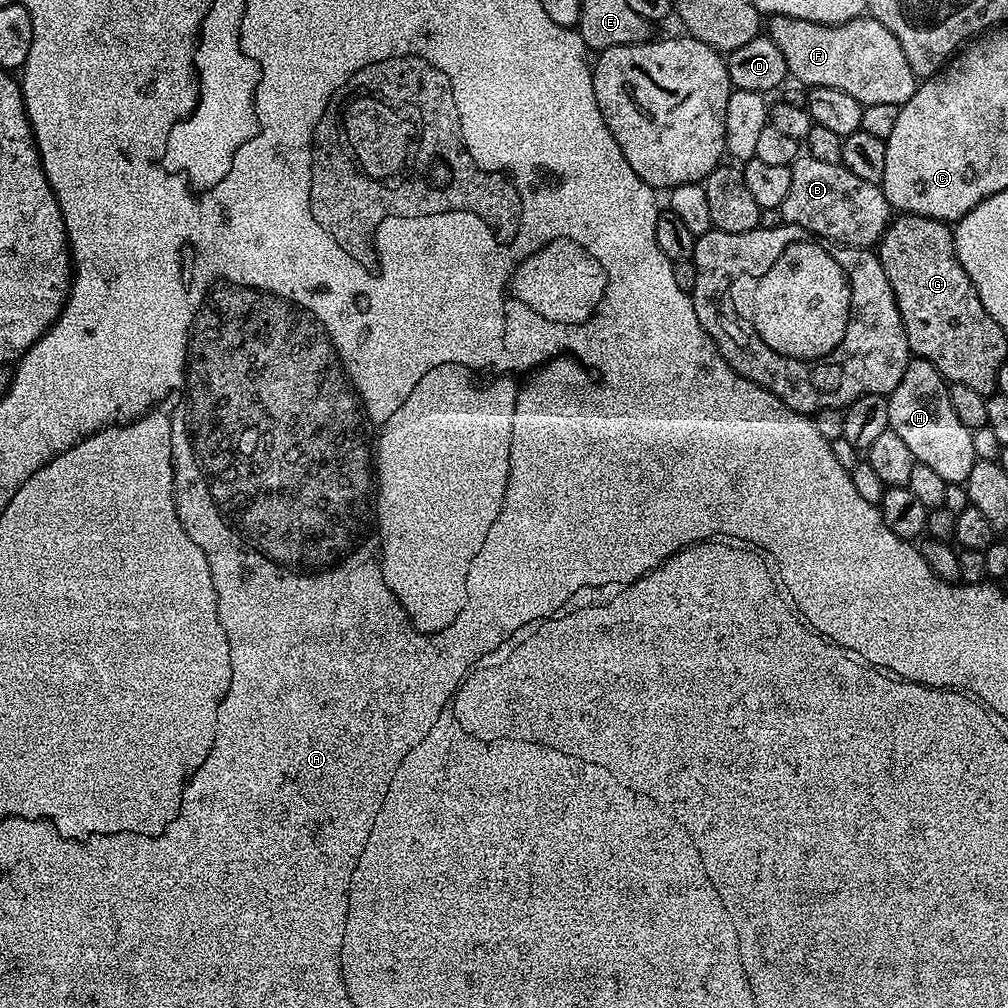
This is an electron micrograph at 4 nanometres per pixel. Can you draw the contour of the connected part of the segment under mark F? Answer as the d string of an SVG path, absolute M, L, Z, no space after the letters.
M871 15L856 16L844 24L819 24L802 18L774 16L767 21L766 32L774 46L782 50L789 77L808 88L834 86L858 98L862 105L878 102L902 105L916 89L918 78L914 70L910 70L898 38Z

